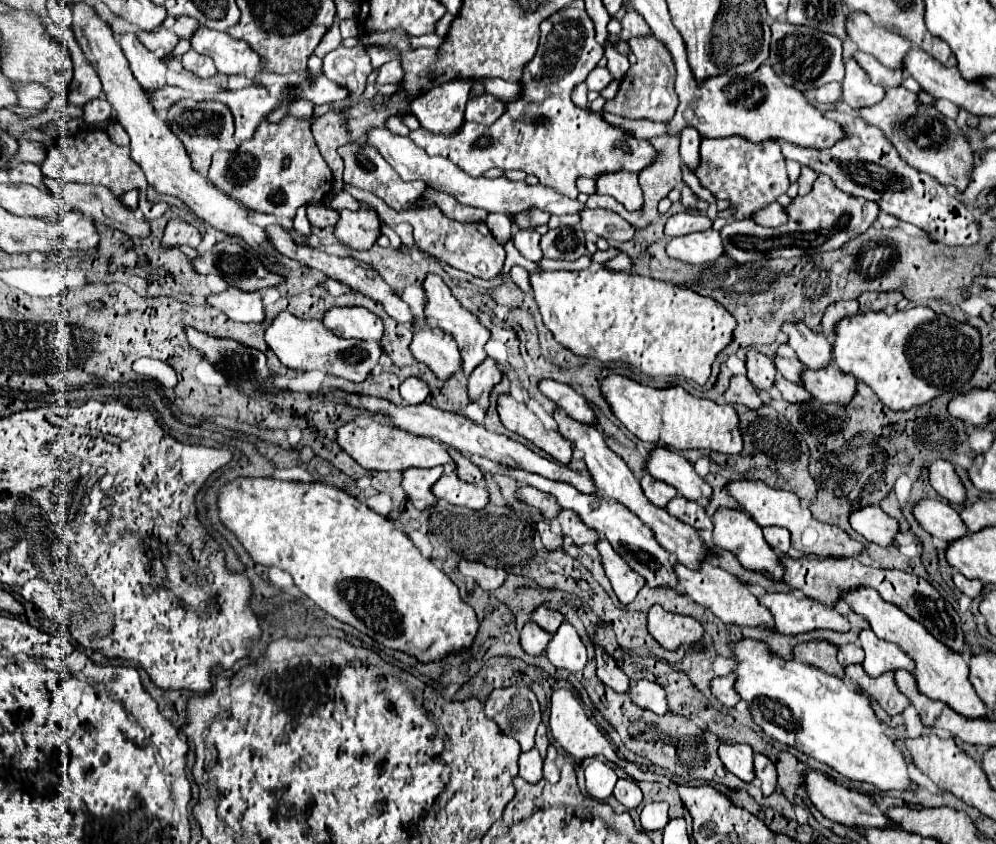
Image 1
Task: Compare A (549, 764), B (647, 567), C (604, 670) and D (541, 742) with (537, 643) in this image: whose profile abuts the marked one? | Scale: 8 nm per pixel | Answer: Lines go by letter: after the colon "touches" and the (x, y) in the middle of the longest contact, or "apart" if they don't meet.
A: apart
B: apart
C: apart
D: apart

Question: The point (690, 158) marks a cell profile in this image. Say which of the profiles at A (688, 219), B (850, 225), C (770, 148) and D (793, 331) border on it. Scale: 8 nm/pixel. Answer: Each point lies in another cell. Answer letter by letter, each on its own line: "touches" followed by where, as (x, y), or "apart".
A: apart
B: apart
C: touches (699, 155)
D: apart

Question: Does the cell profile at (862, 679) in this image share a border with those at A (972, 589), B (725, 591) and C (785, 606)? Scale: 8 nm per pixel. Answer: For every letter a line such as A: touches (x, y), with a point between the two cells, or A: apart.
A: apart
B: apart
C: apart

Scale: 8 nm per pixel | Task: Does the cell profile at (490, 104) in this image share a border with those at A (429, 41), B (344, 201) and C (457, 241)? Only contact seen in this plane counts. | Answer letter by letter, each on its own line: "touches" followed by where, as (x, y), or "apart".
A: apart
B: apart
C: apart

